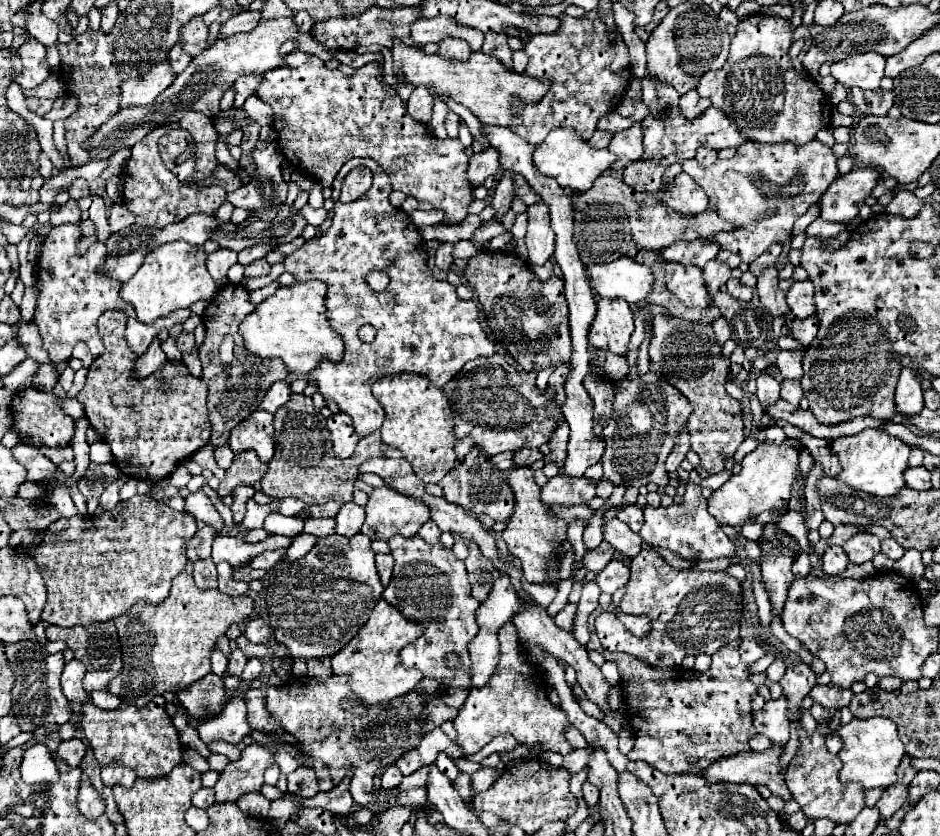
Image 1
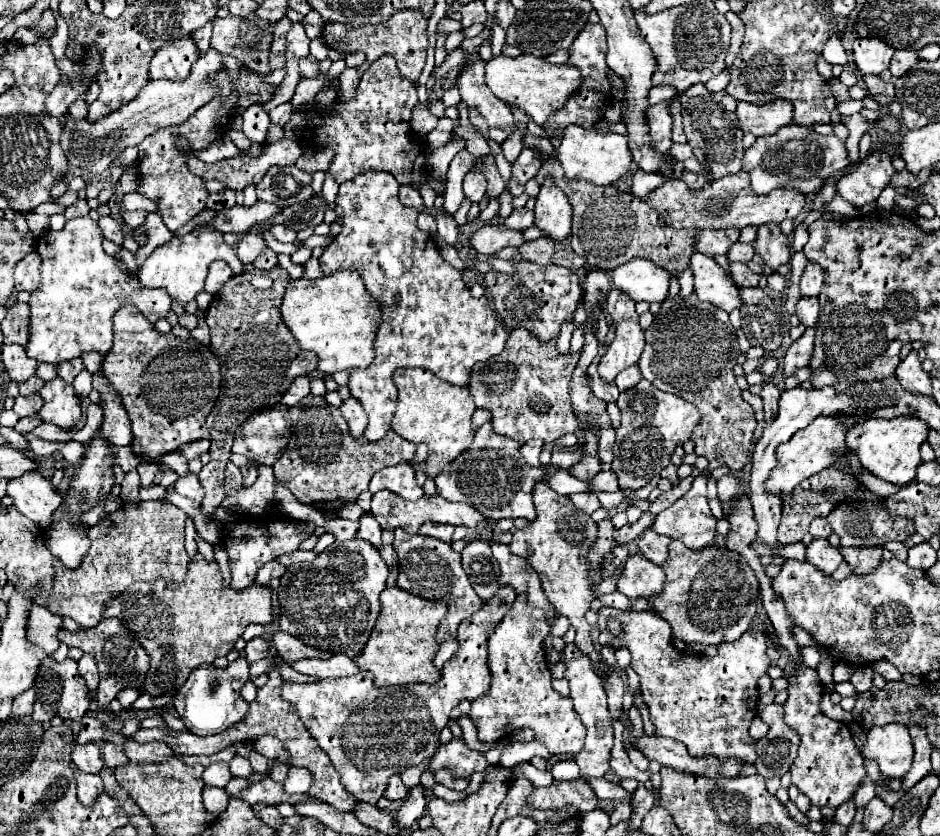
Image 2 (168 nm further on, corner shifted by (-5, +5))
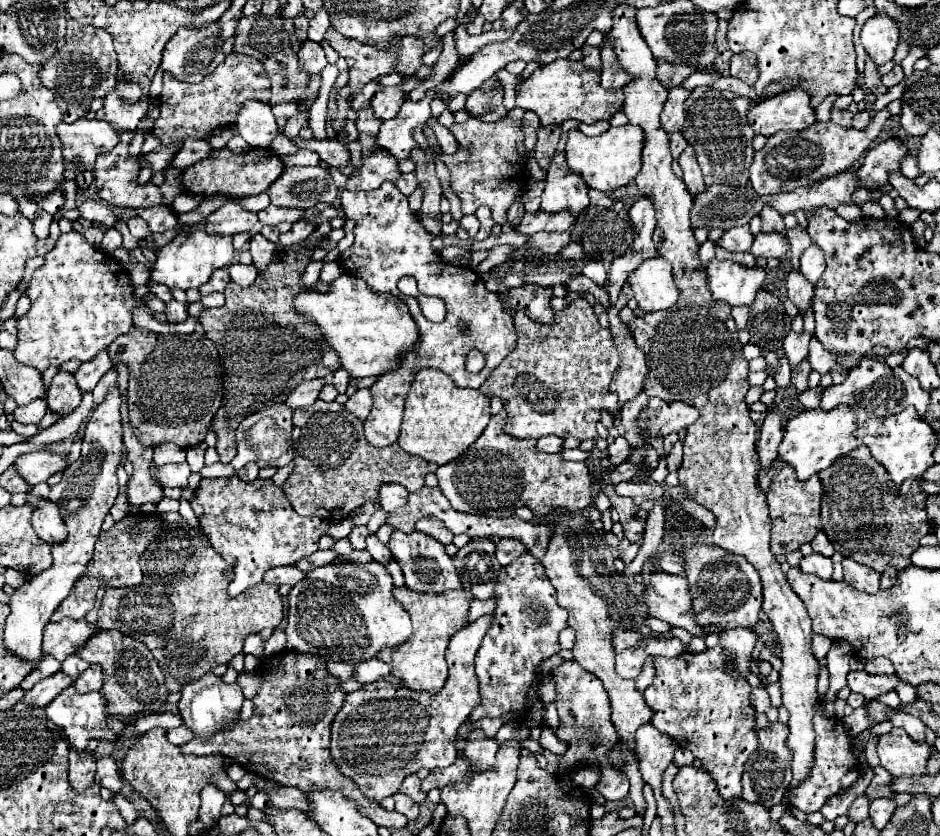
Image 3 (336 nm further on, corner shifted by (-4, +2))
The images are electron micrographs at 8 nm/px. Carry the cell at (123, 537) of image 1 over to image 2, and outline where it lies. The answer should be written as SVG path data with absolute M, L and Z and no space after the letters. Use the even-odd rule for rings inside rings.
M135 502L121 506L115 514L107 514L95 526L81 530L91 540L89 554L81 566L71 570L55 558L55 582L47 610L57 616L73 618L81 628L93 628L101 622L105 604L139 580L169 580L181 584L185 580L189 556L185 552L187 514L171 502Z

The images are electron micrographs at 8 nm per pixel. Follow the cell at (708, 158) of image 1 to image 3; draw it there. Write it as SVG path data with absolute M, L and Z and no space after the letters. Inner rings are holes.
M698 87L692 91L690 99L684 103L686 123L684 137L688 143L694 143L698 165L702 169L706 187L722 183L730 187L742 187L750 179L750 165L754 159L752 139L754 131L748 127L748 111L752 107L750 99L738 97L730 91L718 91L712 87Z

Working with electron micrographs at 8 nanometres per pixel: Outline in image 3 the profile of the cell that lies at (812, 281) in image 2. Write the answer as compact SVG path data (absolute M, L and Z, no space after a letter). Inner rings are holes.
M812 243L802 255L800 255L800 273L810 281L816 283L820 279L820 275L826 269L826 261L824 261L824 253L820 251L820 247L816 247L816 243Z

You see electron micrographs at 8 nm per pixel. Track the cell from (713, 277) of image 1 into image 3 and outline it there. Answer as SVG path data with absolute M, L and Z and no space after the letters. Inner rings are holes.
M758 233L750 253L754 257L762 255L762 257L784 259L788 249L790 249L790 245L788 245L788 239L784 235L780 235L780 233Z

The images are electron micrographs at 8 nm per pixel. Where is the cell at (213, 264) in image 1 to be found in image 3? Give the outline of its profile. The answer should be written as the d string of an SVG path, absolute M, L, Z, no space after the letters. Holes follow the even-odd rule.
M218 269L218 271L212 273L210 281L204 283L198 291L200 291L202 295L210 295L210 293L214 293L214 291L224 291L226 285L228 285L228 281L230 281L228 271L226 271L226 269Z

